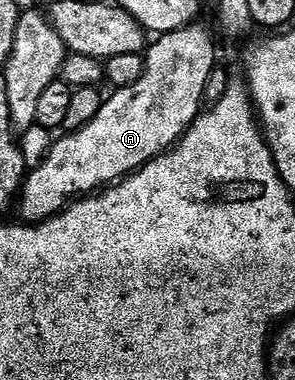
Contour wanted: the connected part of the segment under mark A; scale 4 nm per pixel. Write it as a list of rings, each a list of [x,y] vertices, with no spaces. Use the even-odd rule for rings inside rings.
[[[190,25],[187,27],[179,27],[175,31],[169,31],[166,35],[157,35],[156,38],[148,44],[147,50],[144,52],[143,58],[145,61],[145,68],[139,77],[139,81],[135,81],[135,85],[130,87],[119,87],[112,92],[113,96],[106,98],[101,104],[99,113],[95,113],[95,117],[91,117],[91,121],[87,121],[87,125],[83,125],[77,131],[71,131],[62,134],[62,139],[58,138],[51,147],[49,154],[37,167],[32,168],[25,177],[24,185],[19,194],[19,207],[21,205],[21,215],[26,224],[32,225],[35,223],[42,223],[44,219],[50,219],[52,215],[58,215],[64,211],[70,203],[74,202],[78,197],[88,197],[114,183],[119,179],[125,178],[127,175],[138,171],[143,165],[147,165],[155,157],[159,157],[164,151],[168,151],[181,140],[187,133],[187,129],[196,121],[197,116],[203,110],[205,103],[205,90],[207,89],[207,77],[211,77],[211,69],[218,66],[219,59],[217,59],[217,47],[213,44],[213,39],[209,36],[209,31],[202,25]]]

